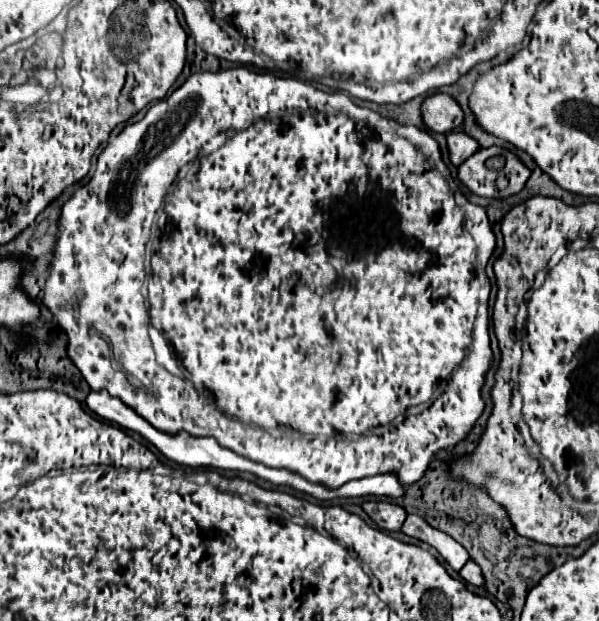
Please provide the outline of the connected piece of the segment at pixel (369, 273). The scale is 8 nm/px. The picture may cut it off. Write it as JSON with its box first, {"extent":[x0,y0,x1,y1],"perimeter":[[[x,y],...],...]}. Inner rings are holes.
{"extent":[40,67,496,489],"perimeter":[[[244,67],[218,73],[194,73],[172,95],[154,103],[146,111],[144,119],[126,125],[114,139],[110,139],[104,151],[98,155],[98,165],[92,179],[64,203],[60,215],[60,233],[56,237],[56,247],[50,261],[50,275],[40,301],[50,309],[60,329],[68,335],[66,353],[80,369],[90,389],[106,389],[112,397],[118,397],[124,405],[132,407],[140,417],[150,421],[150,425],[158,431],[170,435],[186,431],[192,437],[214,437],[222,447],[232,449],[238,455],[274,469],[292,469],[292,473],[300,473],[304,479],[330,489],[354,479],[386,473],[394,473],[404,487],[414,485],[420,481],[420,477],[424,477],[436,453],[450,451],[472,431],[474,423],[484,411],[482,387],[494,359],[488,333],[491,284],[486,276],[486,263],[496,249],[496,237],[492,233],[486,209],[464,201],[458,191],[452,193],[444,175],[436,169],[428,155],[424,155],[424,147],[434,147],[434,139],[426,131],[400,125],[370,109],[358,107],[346,93],[324,93],[298,79],[254,73]],[[210,129],[232,129],[232,135],[208,157],[204,157],[204,153],[198,157],[198,151],[210,141]],[[188,161],[192,163],[186,177],[180,179],[166,197],[178,171]],[[162,203],[168,219],[162,227],[158,249],[150,259],[152,283],[148,301],[152,327],[148,337],[148,309],[144,305],[144,297],[140,295],[140,287],[144,283],[144,245],[150,237],[150,227],[158,205]],[[77,291],[84,291],[80,301],[75,299]],[[178,361],[184,367],[184,377],[194,385],[196,391],[184,377],[176,377],[182,375]],[[432,395],[436,395],[434,401],[428,403],[422,413],[406,415],[410,407],[430,401]]]}

